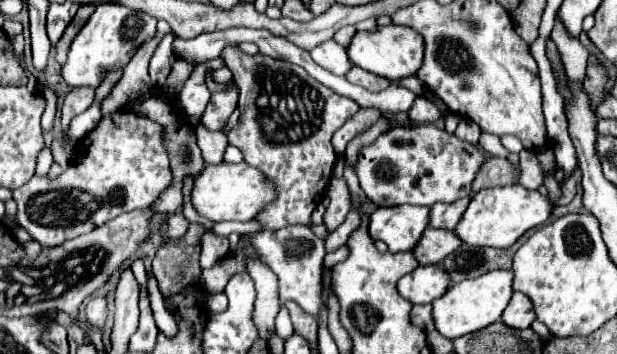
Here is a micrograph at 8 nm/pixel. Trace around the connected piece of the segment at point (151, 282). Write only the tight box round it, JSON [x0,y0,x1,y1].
[146,272,176,336]

